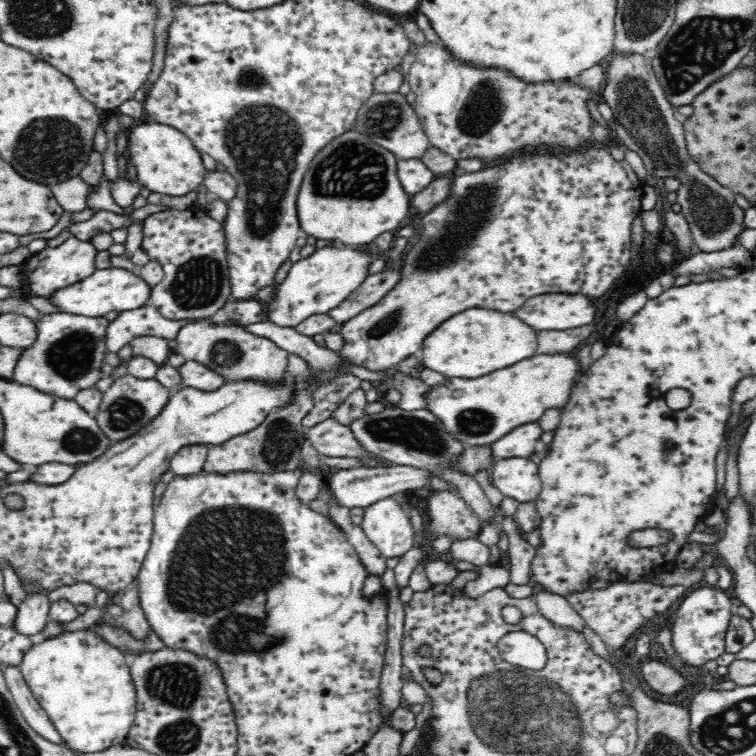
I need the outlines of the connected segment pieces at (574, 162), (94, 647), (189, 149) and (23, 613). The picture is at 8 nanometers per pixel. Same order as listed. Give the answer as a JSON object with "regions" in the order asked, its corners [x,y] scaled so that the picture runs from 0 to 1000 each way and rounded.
{"regions":[[[[784,189],[783,193],[772,196],[766,201],[741,201],[739,204],[731,204],[731,201],[698,201],[698,204],[680,204],[683,209],[675,214],[664,214],[661,220],[639,221],[635,226],[628,229],[607,229],[597,231],[598,235],[598,251],[595,251],[595,265],[590,265],[590,270],[585,267],[582,272],[571,275],[569,280],[562,282],[560,294],[566,294],[566,299],[561,299],[558,304],[561,312],[553,315],[553,320],[546,317],[544,323],[548,323],[545,328],[542,324],[540,329],[529,341],[526,351],[532,354],[532,370],[529,376],[497,405],[476,413],[474,418],[459,423],[447,430],[443,438],[452,444],[455,454],[450,458],[450,462],[443,464],[443,468],[448,471],[451,483],[439,488],[438,491],[426,491],[426,488],[415,488],[415,485],[407,483],[407,511],[410,519],[418,515],[418,511],[423,508],[421,503],[431,503],[431,500],[444,500],[444,497],[458,497],[460,488],[458,483],[472,484],[474,487],[483,487],[489,492],[508,492],[534,479],[538,474],[554,468],[558,463],[558,455],[561,450],[571,442],[590,423],[595,423],[598,418],[619,410],[619,407],[642,407],[646,410],[657,410],[659,413],[679,414],[685,410],[698,396],[704,393],[718,390],[729,386],[743,388],[761,388],[770,386],[783,396],[790,396],[796,392],[806,381],[815,368],[820,366],[825,354],[831,352],[833,347],[833,325],[836,325],[836,291],[841,288],[841,284],[849,279],[847,263],[852,257],[852,245],[844,241],[841,230],[833,222],[833,218],[828,214],[817,216],[810,205],[807,205],[806,194],[792,193]]],[[[120,831],[87,835],[44,852],[30,868],[25,888],[53,934],[66,944],[87,987],[102,996],[138,995],[153,984],[167,985],[169,968],[180,950],[180,905],[172,890],[172,874],[153,853]]],[[[197,157],[171,171],[168,180],[171,209],[180,221],[181,239],[194,246],[200,254],[214,254],[222,259],[246,259],[270,242],[272,222],[266,201],[238,171]]],[[[62,786],[34,788],[36,798],[22,807],[22,813],[13,828],[29,841],[45,844],[63,828],[66,799]]]]}

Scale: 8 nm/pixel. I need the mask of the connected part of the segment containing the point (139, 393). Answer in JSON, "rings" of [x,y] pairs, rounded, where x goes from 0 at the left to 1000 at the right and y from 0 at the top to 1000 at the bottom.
{"rings":[[[168,493],[152,503],[147,512],[136,519],[126,554],[138,575],[148,586],[155,586],[172,577],[179,577],[180,571],[204,556],[220,537],[224,526],[225,517],[213,505],[209,505],[209,501],[185,503]]]}

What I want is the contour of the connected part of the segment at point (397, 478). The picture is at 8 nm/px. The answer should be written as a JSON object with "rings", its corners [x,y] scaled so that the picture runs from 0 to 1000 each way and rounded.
{"rings":[[[521,616],[520,619],[483,618],[455,619],[442,624],[439,631],[430,636],[434,649],[439,649],[439,656],[459,672],[476,671],[484,673],[489,667],[500,664],[512,656],[540,655],[544,648],[565,642],[565,634],[571,631],[563,623],[556,623],[545,618]]]}

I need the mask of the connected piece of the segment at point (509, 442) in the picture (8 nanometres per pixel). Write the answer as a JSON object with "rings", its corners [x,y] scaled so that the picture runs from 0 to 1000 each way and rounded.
{"rings":[[[712,558],[685,563],[671,577],[648,589],[648,599],[655,610],[677,606],[701,606],[708,601],[709,586],[716,582],[717,567]]]}

